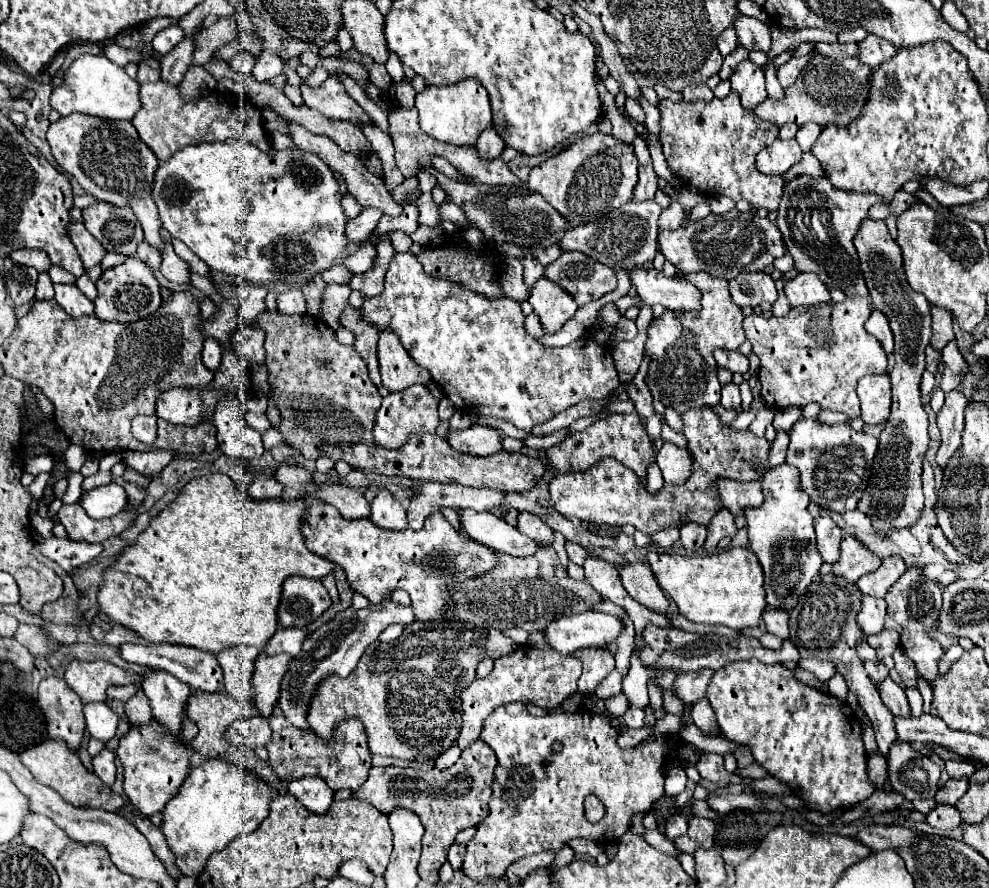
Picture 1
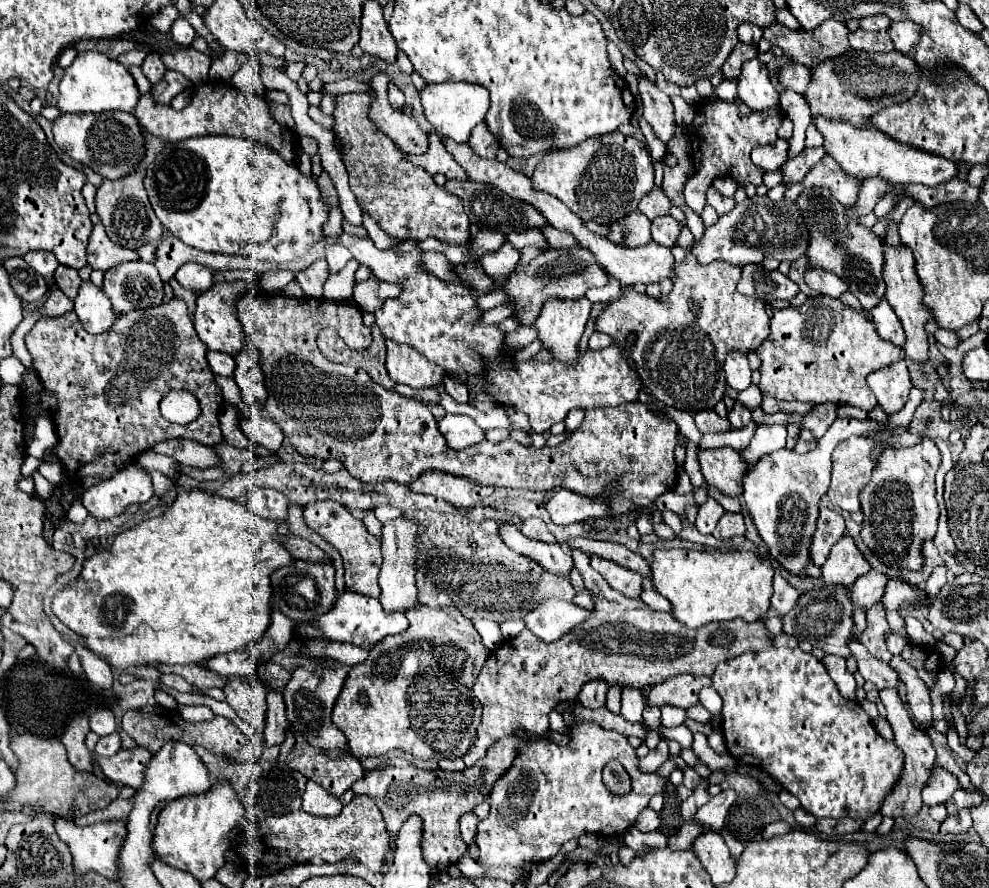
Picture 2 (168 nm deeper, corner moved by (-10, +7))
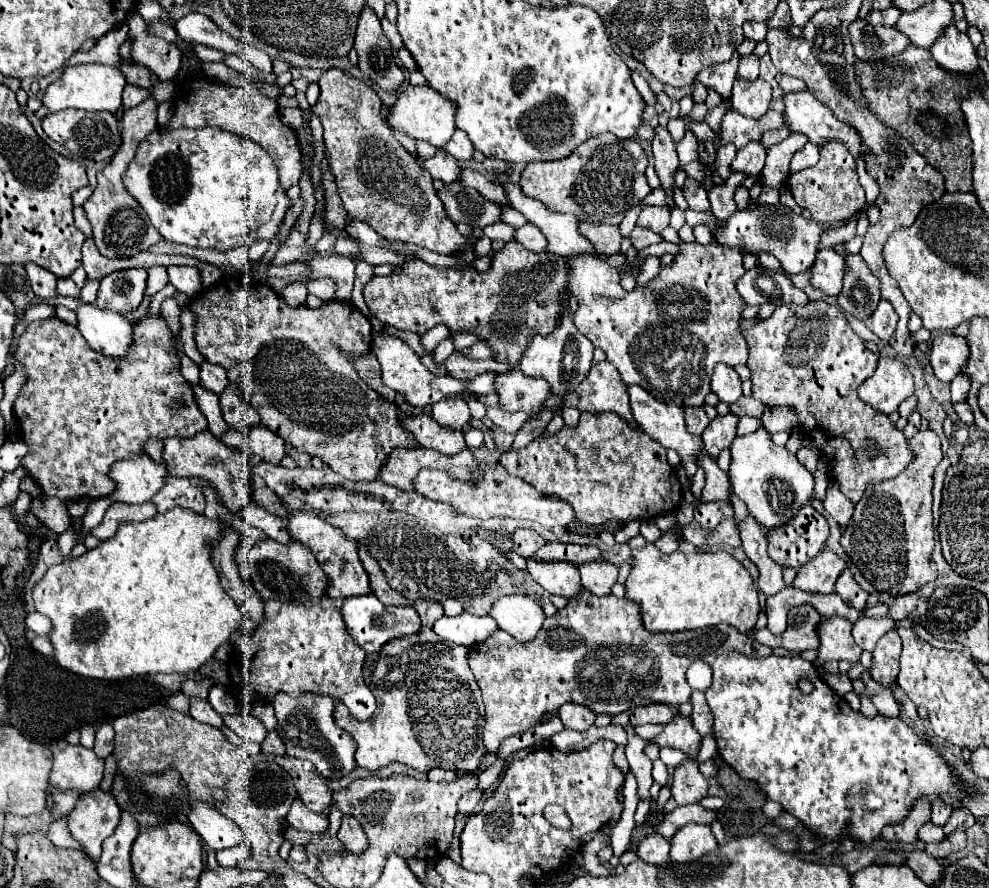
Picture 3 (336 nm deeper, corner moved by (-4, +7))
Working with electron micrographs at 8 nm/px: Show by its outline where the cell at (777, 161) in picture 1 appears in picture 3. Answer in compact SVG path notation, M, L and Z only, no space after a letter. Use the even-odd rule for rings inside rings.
M752 141L744 149L736 151L734 161L730 163L730 171L734 173L740 171L740 173L746 173L748 177L758 177L764 167L764 161L766 161L764 147L760 145L760 141Z

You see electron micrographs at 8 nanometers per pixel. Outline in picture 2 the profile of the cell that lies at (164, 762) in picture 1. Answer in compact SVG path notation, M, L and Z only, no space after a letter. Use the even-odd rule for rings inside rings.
M136 745L134 749L120 749L120 753L116 753L110 759L98 757L98 763L102 767L102 773L110 781L114 783L120 781L134 789L140 789L144 783L146 765L150 765L152 759L154 759L154 753L150 753L146 747Z

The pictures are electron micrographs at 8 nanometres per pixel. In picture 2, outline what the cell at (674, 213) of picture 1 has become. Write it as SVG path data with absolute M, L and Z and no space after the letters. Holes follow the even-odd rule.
M666 215L666 217L656 217L652 221L652 239L658 241L660 245L666 245L666 247L672 247L676 237L680 235L682 227L686 223L684 221L678 221L674 219L672 215Z

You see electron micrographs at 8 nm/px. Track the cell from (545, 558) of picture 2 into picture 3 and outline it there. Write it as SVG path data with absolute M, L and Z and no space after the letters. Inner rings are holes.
M528 559L528 573L550 595L560 595L572 601L582 591L578 567L572 563L538 563L534 559Z

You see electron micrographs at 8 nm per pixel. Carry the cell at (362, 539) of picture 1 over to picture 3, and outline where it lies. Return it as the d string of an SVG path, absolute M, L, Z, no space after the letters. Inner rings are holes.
M300 511L300 513L292 513L288 517L288 535L294 541L300 541L306 547L310 547L310 551L314 553L316 561L320 563L322 571L328 577L326 595L330 595L332 599L346 599L346 597L370 593L368 573L364 571L364 567L358 559L358 547L340 529L328 525L324 519L320 519L316 515L308 515L308 513Z

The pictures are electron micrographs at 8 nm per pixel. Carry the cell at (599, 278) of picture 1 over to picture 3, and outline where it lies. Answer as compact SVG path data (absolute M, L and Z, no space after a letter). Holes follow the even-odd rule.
M510 241L502 251L494 255L492 267L486 273L476 271L458 271L448 269L440 271L422 259L412 259L402 265L400 273L392 273L386 277L372 277L364 287L364 301L374 317L384 321L390 327L402 331L414 331L418 335L426 333L436 325L446 325L452 333L468 331L478 335L492 351L494 359L500 363L508 363L510 367L518 367L528 341L534 335L550 335L558 327L558 291L566 287L568 265L564 257L556 257L550 253L528 253L520 243Z

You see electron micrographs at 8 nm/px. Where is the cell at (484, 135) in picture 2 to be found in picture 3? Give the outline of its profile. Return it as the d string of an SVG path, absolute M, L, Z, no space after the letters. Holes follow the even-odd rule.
M456 129L456 133L452 135L452 139L444 145L444 151L448 155L452 155L454 159L458 159L458 161L466 161L466 159L472 157L474 145L472 145L472 141L468 139L468 135L464 131Z

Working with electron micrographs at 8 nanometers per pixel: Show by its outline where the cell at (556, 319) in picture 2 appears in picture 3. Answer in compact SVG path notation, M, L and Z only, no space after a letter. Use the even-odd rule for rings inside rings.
M566 309L568 313L564 313L564 317L560 319L560 327L556 331L552 331L552 335L542 337L536 335L532 337L522 361L520 361L520 371L528 377L540 377L544 381L548 381L550 391L554 395L568 395L568 391L574 391L576 385L580 385L580 381L584 381L584 377L588 375L590 363L592 363L592 355L594 355L594 345L576 329L574 321L572 321L572 311Z

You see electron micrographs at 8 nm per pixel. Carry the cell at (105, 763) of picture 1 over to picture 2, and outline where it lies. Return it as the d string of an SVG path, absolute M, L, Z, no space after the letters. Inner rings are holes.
M114 731L112 735L106 735L106 737L100 737L94 753L100 755L100 757L112 757L114 753L120 751L120 735Z

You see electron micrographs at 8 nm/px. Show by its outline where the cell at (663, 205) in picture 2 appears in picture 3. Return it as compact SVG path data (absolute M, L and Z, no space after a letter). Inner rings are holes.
M644 207L636 225L642 229L652 229L654 233L660 233L670 223L670 211L664 207Z

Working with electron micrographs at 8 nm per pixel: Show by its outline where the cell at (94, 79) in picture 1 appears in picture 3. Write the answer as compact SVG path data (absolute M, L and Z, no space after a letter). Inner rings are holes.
M76 65L66 67L64 73L48 85L42 103L48 107L48 111L60 111L60 109L82 109L82 111L110 111L116 113L116 109L122 105L122 89L126 85L124 73L118 67L112 65Z

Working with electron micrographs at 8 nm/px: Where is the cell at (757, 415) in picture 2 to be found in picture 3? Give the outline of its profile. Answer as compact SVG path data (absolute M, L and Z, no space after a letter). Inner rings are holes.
M740 417L738 419L738 429L736 429L736 435L748 435L748 433L754 433L758 427L760 427L760 419L756 417Z

